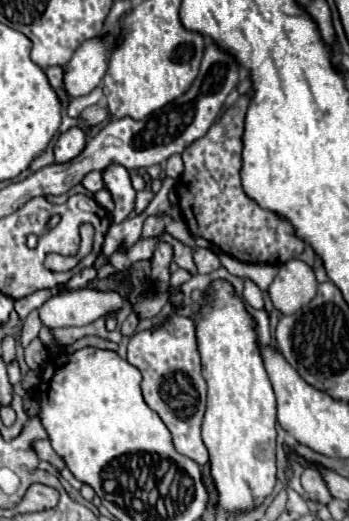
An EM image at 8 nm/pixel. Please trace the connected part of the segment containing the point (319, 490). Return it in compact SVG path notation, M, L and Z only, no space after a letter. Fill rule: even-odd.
M305 467L303 475L301 475L301 483L303 483L303 487L305 487L309 499L313 499L313 501L317 501L317 503L323 503L323 505L325 505L327 501L331 501L331 495L329 495L329 491L327 491L325 481L323 481L321 475L319 475L319 469L315 469L315 467Z

